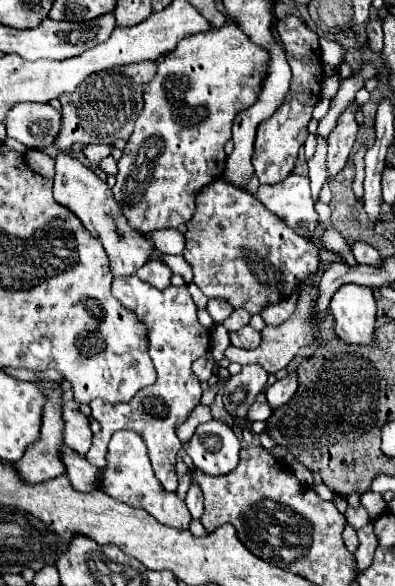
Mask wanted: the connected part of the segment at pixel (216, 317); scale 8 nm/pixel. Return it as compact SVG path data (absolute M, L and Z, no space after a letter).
M213 298L209 299L206 310L215 323L222 323L234 308L223 299Z

